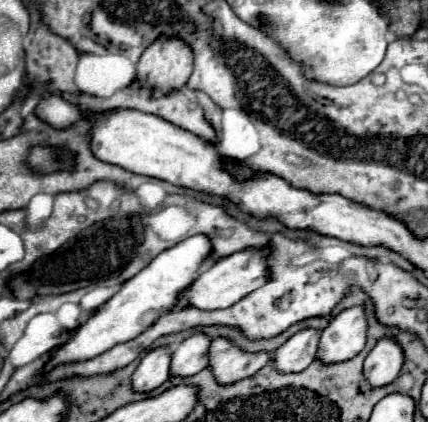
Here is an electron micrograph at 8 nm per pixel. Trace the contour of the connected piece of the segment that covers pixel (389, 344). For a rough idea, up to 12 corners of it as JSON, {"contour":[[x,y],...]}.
{"contour":[[381,338],[363,364],[371,386],[391,384],[403,364],[403,350]]}

